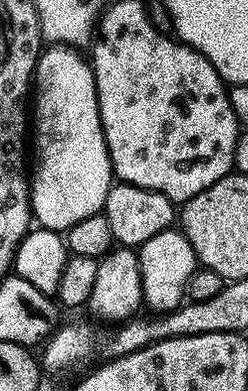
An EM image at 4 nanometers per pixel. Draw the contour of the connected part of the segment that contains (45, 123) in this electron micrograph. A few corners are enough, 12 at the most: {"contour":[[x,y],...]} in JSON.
{"contour":[[48,46],[33,76],[39,227],[66,233],[113,186],[90,62]]}

